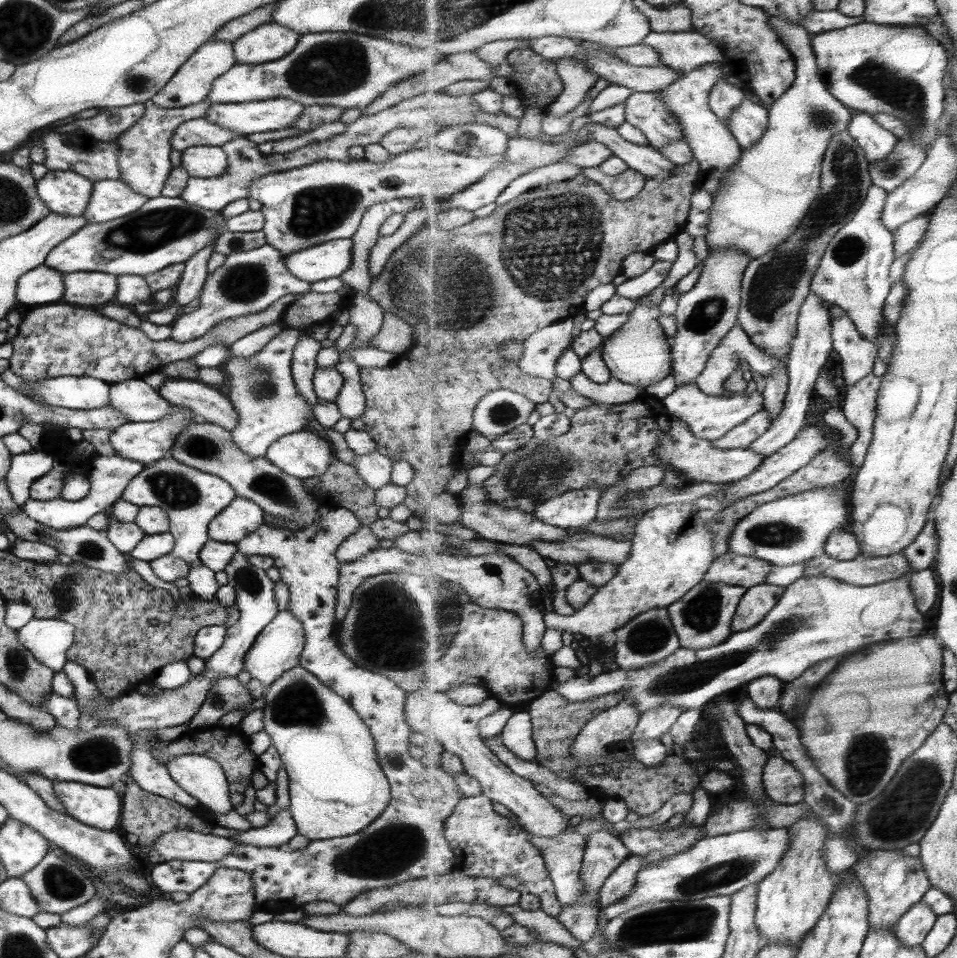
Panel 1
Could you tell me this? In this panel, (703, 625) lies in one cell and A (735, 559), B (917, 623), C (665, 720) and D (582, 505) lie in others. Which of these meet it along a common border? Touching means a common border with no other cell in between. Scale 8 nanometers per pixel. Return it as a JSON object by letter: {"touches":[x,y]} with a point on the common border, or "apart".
{"A":{"touches":[725,583]},"B":{"touches":[710,646]},"C":"apart","D":"apart"}

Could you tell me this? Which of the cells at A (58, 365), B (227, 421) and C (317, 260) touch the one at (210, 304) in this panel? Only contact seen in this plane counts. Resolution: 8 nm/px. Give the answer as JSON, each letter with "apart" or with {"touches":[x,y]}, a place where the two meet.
{"A":{"touches":[233,317]},"B":"apart","C":{"touches":[293,275]}}

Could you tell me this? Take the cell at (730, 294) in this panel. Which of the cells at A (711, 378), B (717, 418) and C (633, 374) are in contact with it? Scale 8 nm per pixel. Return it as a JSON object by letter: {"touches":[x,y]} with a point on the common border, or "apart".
{"A":{"touches":[714,349]},"B":{"touches":[686,383]},"C":{"touches":[671,354]}}

